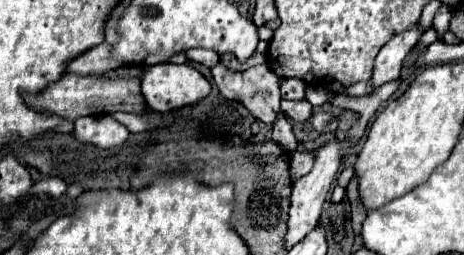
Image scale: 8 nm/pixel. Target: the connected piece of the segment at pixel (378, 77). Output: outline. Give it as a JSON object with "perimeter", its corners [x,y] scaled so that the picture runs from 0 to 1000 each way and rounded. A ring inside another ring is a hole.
{"perimeter":[[[892,90],[884,114],[853,129],[815,208],[810,247],[806,247],[806,294],[802,294],[802,325],[806,341],[828,333],[836,318],[849,318],[862,302],[862,271],[866,247],[875,231],[875,216],[897,184],[897,169],[909,145],[909,106],[905,90]]]}

